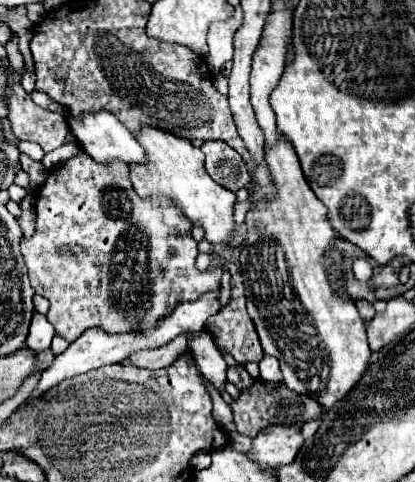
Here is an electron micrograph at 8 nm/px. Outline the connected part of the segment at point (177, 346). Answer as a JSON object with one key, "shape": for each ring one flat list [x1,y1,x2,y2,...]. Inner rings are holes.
{"shape":[[180,334,178,338,174,338,166,346,158,346,158,348,150,348,150,350,138,350,138,352,130,354,124,362,130,362,130,364,144,368,144,370,168,368,172,362,176,362,182,354,186,354,190,350,190,344,188,344,190,336,192,334]]}

